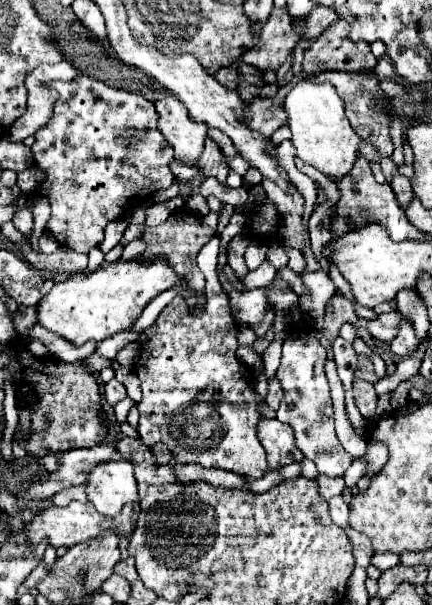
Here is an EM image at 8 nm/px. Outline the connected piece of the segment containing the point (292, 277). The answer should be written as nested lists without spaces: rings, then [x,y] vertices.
[[[282,268],[282,270],[278,270],[278,274],[292,286],[292,290],[300,296],[300,294],[304,294],[304,286],[302,286],[302,278],[294,272],[294,270],[290,270],[290,268]]]

